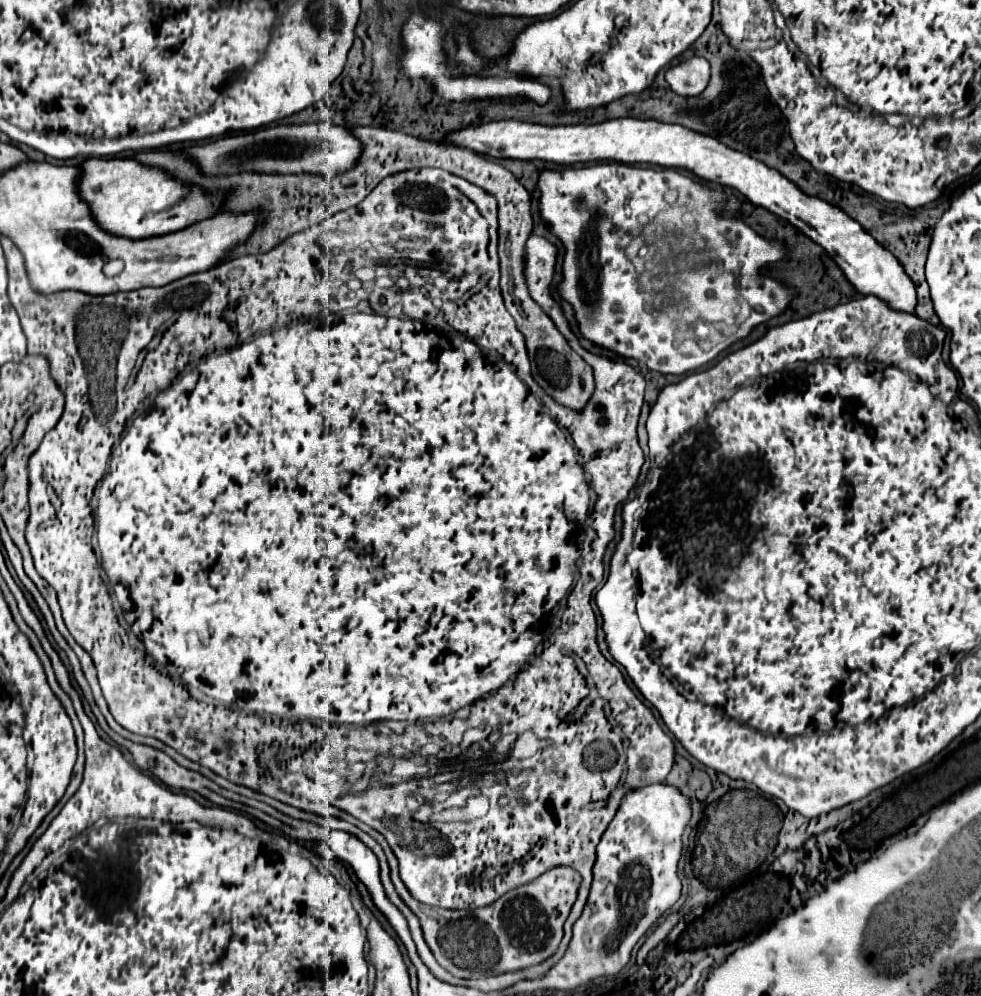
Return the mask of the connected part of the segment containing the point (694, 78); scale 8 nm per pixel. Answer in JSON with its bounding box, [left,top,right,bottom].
[666,57,710,97]

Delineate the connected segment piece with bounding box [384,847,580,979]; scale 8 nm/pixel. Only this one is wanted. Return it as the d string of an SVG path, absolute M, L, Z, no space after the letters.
M386 847L384 853L388 857L390 879L396 887L396 893L418 917L424 939L436 961L452 975L464 979L518 971L548 959L562 941L562 925L576 901L580 887L580 875L574 867L552 867L534 881L508 891L492 905L474 911L448 911L422 905L412 899L398 875L398 859L394 857L392 849Z

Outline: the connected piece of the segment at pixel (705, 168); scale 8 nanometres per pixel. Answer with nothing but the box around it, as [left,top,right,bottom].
[446,119,916,313]

